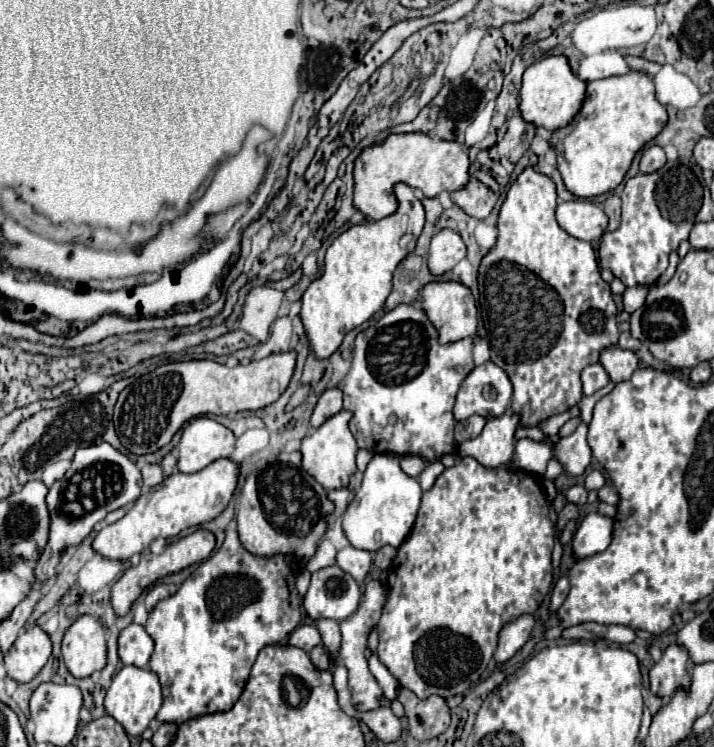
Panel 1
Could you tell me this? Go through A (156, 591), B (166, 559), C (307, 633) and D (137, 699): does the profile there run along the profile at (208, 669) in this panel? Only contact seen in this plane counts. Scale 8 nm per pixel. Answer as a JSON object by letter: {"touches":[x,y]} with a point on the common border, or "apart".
{"A":{"touches":[162,599]},"B":{"touches":[207,558]},"C":{"touches":[291,632]},"D":{"touches":[161,689]}}

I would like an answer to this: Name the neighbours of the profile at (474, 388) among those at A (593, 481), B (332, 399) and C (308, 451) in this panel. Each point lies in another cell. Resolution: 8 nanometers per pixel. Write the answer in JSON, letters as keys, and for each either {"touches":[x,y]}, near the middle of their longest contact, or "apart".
{"A":"apart","B":"apart","C":"apart"}

